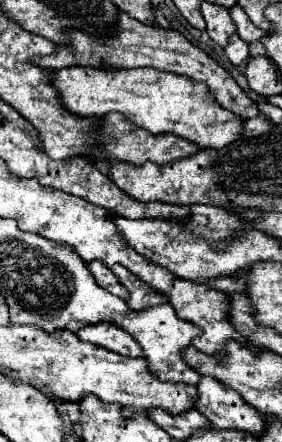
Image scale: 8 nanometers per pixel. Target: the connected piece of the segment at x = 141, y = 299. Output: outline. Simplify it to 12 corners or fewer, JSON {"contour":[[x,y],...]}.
{"contour":[[124,266],[110,270],[130,292],[128,306],[144,310],[168,302]]}

